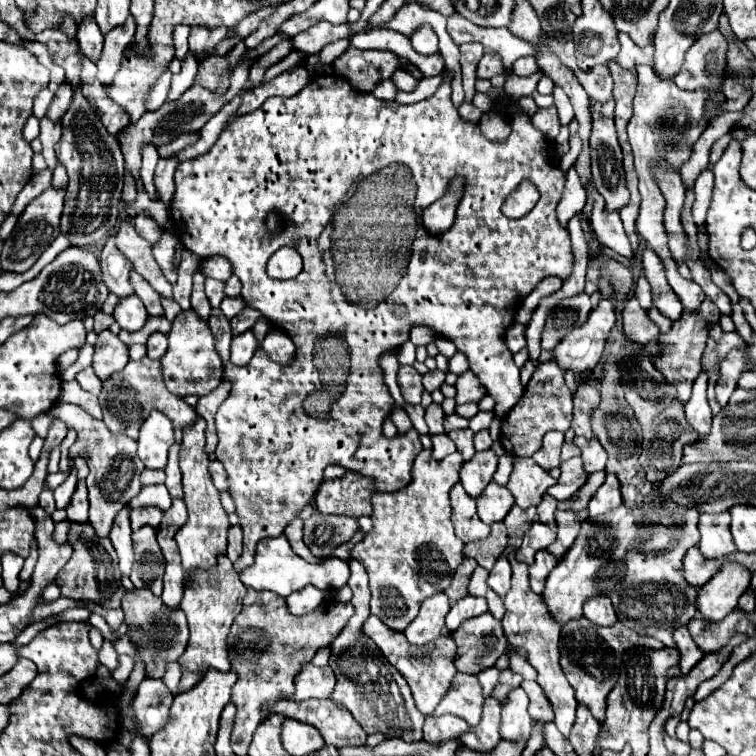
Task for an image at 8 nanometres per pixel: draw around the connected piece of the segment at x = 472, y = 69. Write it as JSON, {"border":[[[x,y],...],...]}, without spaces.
{"border":[[[465,43],[465,45],[461,45],[461,72],[463,89],[465,89],[465,103],[473,101],[477,63],[481,61],[481,57],[483,57],[481,43]]]}

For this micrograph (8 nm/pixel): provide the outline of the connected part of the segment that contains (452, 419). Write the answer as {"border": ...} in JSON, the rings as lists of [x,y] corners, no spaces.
{"border":[[[457,413],[445,417],[445,433],[457,431],[457,429],[465,429],[465,427],[467,427],[467,419],[465,417],[459,417]]]}

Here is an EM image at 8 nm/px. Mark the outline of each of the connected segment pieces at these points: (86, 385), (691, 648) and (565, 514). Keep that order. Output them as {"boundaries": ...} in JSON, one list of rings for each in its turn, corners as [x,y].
{"boundaries":[[[[87,367],[87,369],[79,371],[79,373],[77,373],[77,381],[79,381],[79,385],[81,385],[85,391],[89,391],[89,393],[99,393],[99,391],[101,391],[101,379],[95,375],[93,367]]],[[[677,627],[675,633],[673,633],[673,637],[675,637],[677,647],[679,647],[681,653],[683,653],[683,659],[681,659],[681,671],[683,671],[683,673],[689,673],[689,671],[705,657],[705,651],[699,649],[699,647],[695,645],[695,641],[691,639],[687,627]]],[[[557,511],[555,519],[557,519],[557,539],[547,547],[547,551],[557,559],[561,559],[567,553],[567,549],[573,545],[575,537],[579,535],[581,517],[575,511]]]]}

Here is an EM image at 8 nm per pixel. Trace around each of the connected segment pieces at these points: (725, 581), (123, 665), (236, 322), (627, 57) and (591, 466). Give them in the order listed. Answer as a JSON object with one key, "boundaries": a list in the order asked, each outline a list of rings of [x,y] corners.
{"boundaries":[[[[729,561],[705,583],[697,597],[699,613],[711,621],[721,621],[735,607],[739,597],[749,589],[751,573],[743,565]]],[[[119,655],[119,669],[117,669],[115,673],[111,673],[113,679],[115,679],[115,681],[125,681],[125,679],[131,675],[133,665],[135,665],[135,659],[133,659],[133,657],[129,657],[129,655]]],[[[245,307],[239,315],[235,315],[235,317],[231,319],[233,335],[241,335],[241,333],[249,331],[249,329],[255,325],[255,321],[257,321],[259,317],[261,317],[261,313],[259,313],[259,311],[255,311],[253,307]]],[[[619,33],[619,41],[621,41],[621,51],[617,55],[617,63],[623,69],[629,69],[631,73],[635,73],[637,65],[653,65],[653,43],[649,43],[647,47],[637,47],[629,35]]],[[[576,436],[573,443],[583,450],[583,463],[585,463],[585,471],[587,473],[595,473],[595,471],[605,471],[605,463],[607,463],[607,451],[601,447],[601,443],[597,441],[597,437],[593,437],[591,441],[584,437]]]]}

